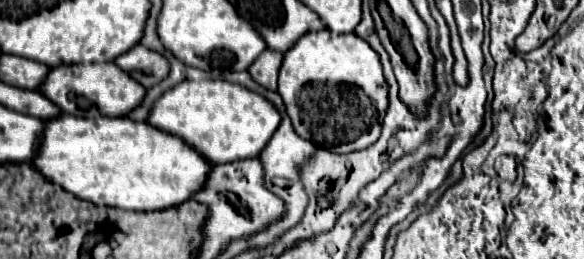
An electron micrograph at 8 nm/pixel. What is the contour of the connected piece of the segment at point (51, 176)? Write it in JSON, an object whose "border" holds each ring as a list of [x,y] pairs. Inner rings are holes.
{"border":[[[62,114],[46,122],[44,142],[34,160],[34,166],[56,186],[72,192],[82,200],[136,212],[168,210],[170,206],[178,206],[178,202],[186,202],[186,198],[192,198],[196,190],[206,184],[206,178],[214,168],[200,152],[196,152],[196,148],[186,144],[182,138],[154,128],[148,122],[130,122],[126,116],[80,118],[72,114]]]}

